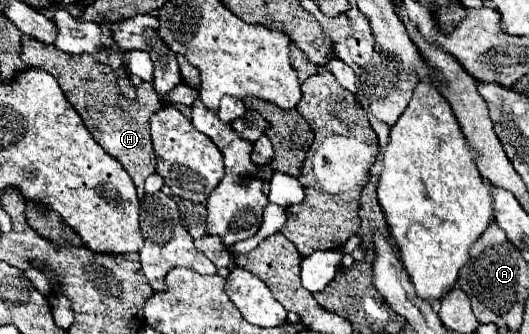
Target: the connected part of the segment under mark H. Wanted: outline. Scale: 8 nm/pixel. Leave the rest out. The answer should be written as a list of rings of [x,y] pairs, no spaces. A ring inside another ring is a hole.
[[[30,36],[22,38],[22,60],[28,66],[38,66],[56,78],[62,92],[66,94],[66,100],[82,116],[86,128],[92,132],[96,142],[110,156],[124,162],[124,168],[128,170],[138,188],[138,198],[142,198],[144,180],[156,172],[156,154],[150,140],[150,118],[163,105],[152,84],[142,81],[140,86],[134,88],[136,90],[134,100],[124,98],[118,92],[116,84],[118,76],[108,64],[96,62],[92,54],[68,54],[56,50],[56,46],[42,44],[40,40]],[[134,104],[138,106],[138,110],[134,110]]]

